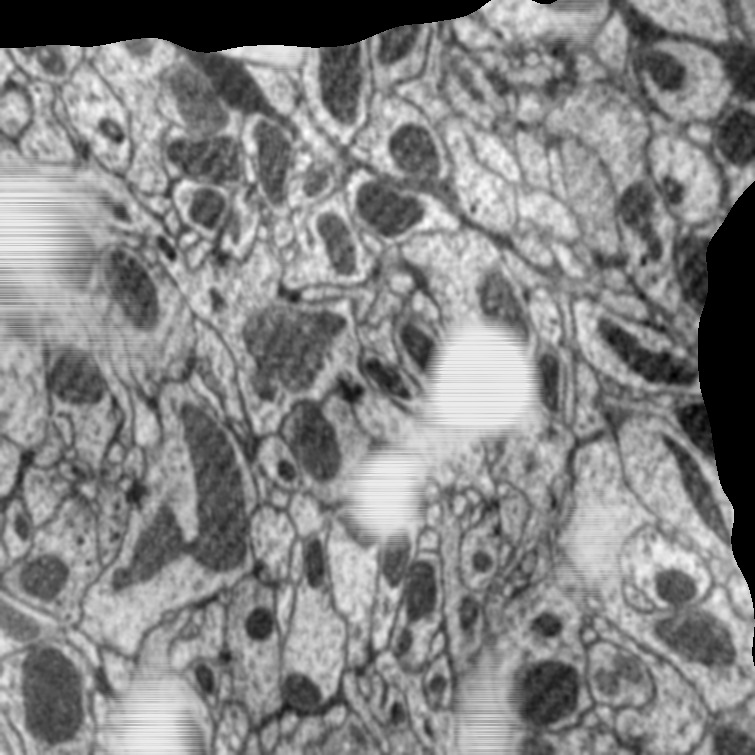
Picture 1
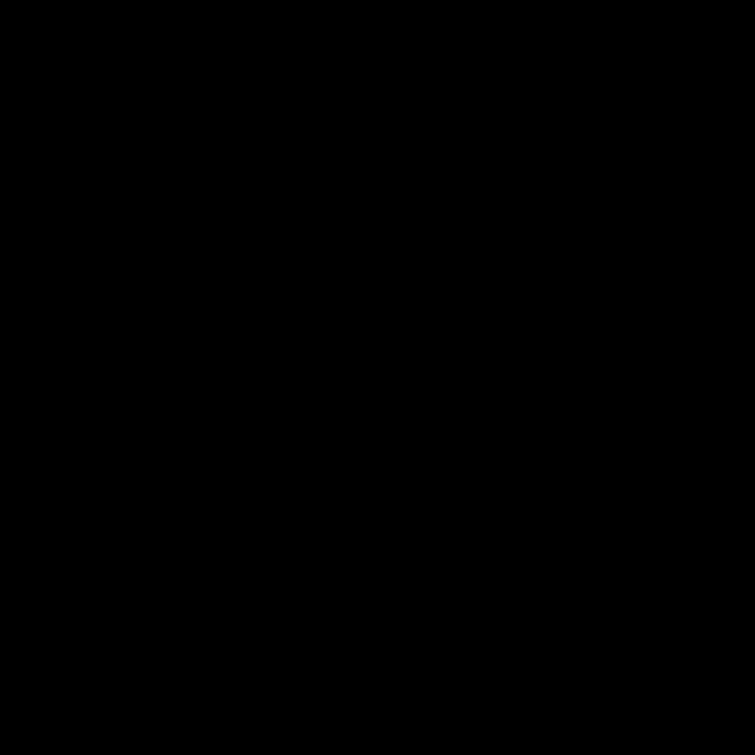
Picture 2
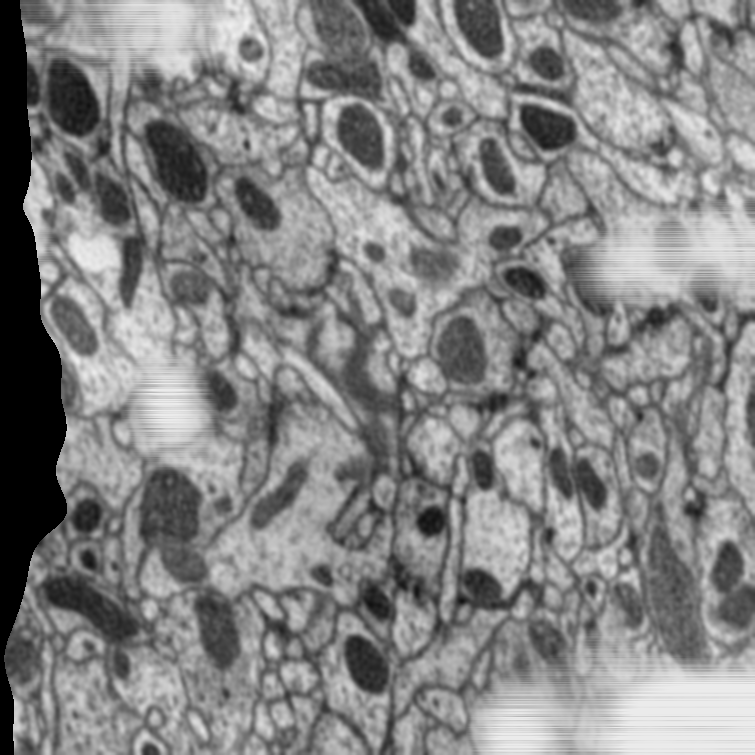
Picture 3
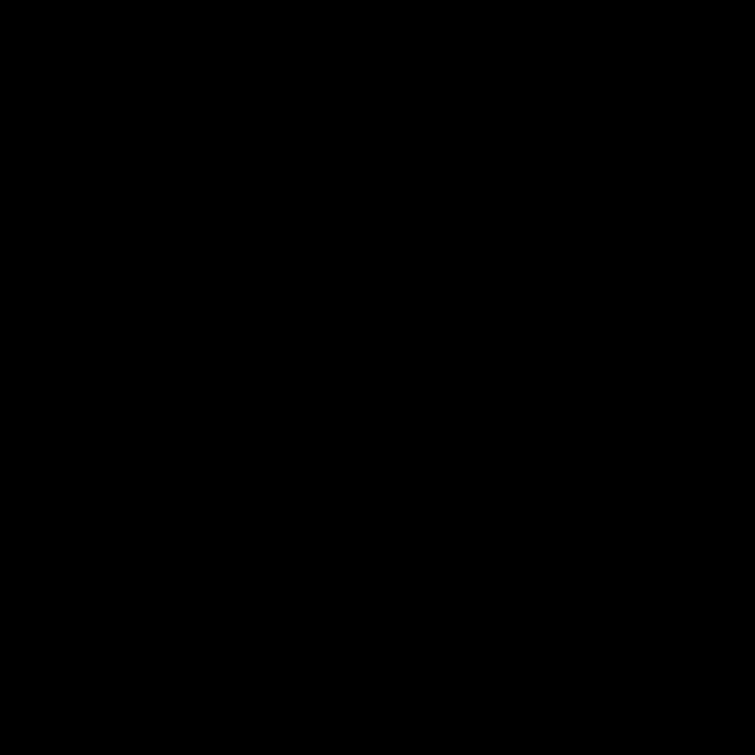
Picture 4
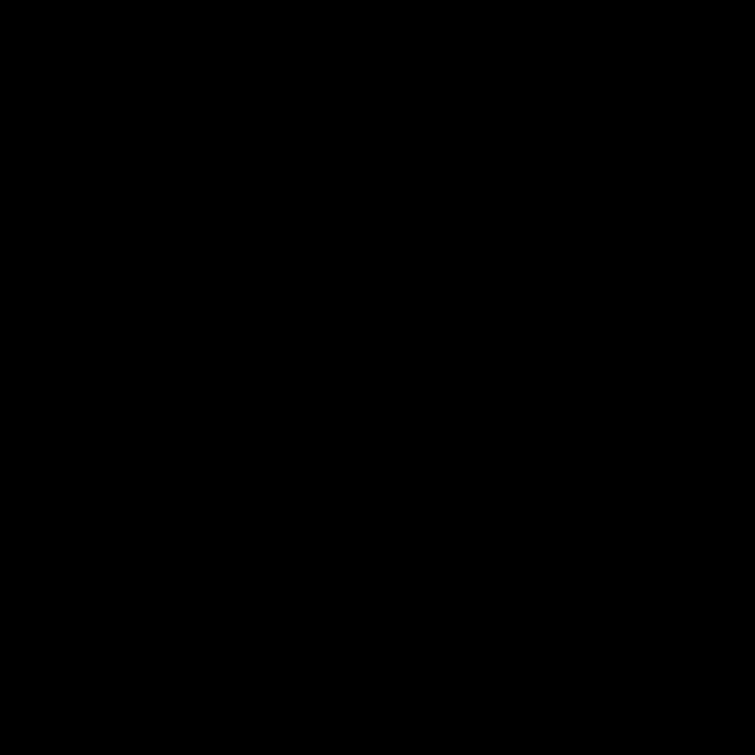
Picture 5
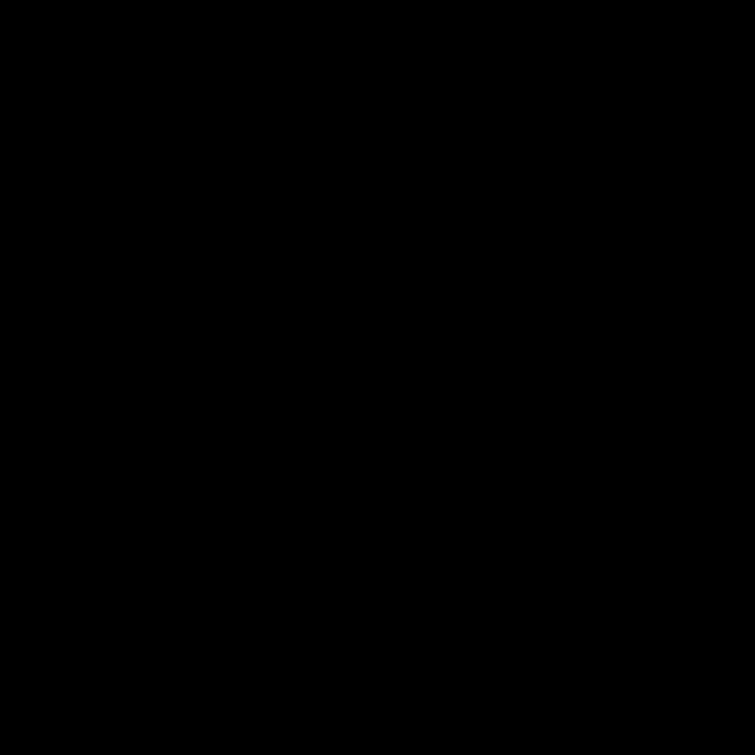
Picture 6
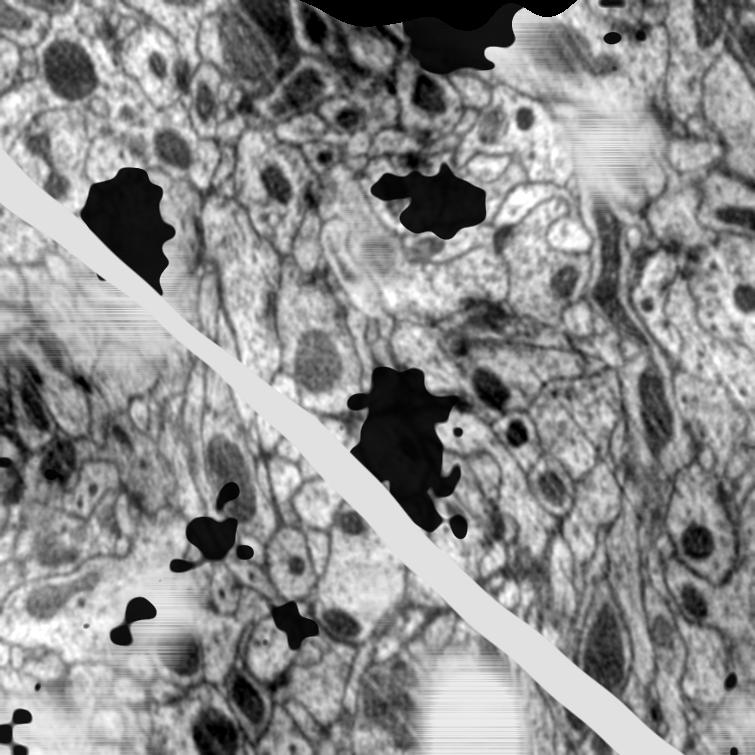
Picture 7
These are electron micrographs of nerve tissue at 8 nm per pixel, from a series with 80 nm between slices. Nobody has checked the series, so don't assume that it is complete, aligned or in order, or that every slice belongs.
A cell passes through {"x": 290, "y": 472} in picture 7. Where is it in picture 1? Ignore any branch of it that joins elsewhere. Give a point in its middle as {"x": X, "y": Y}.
{"x": 271, "y": 534}

